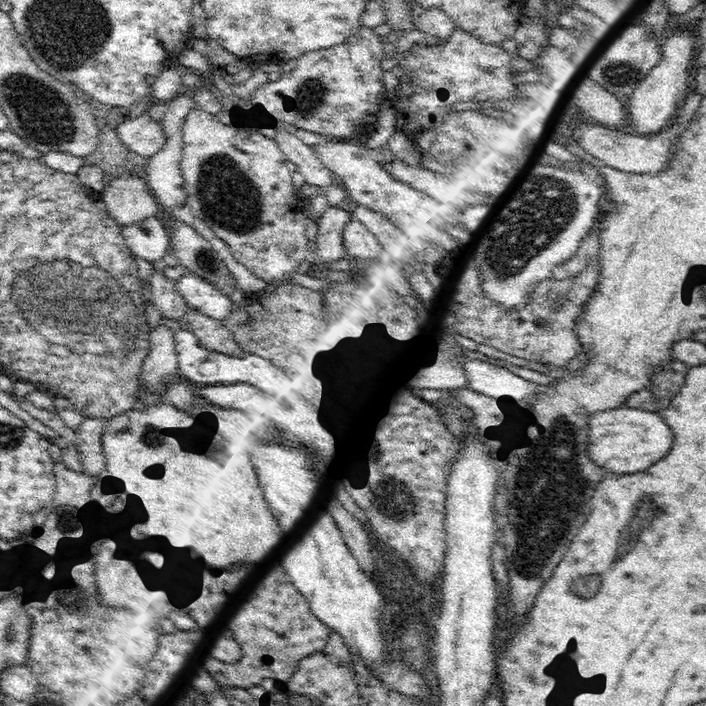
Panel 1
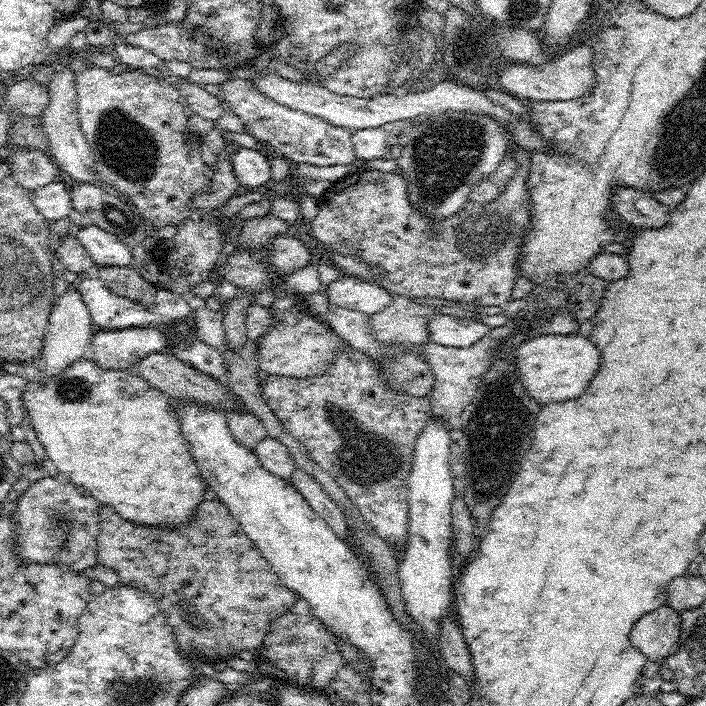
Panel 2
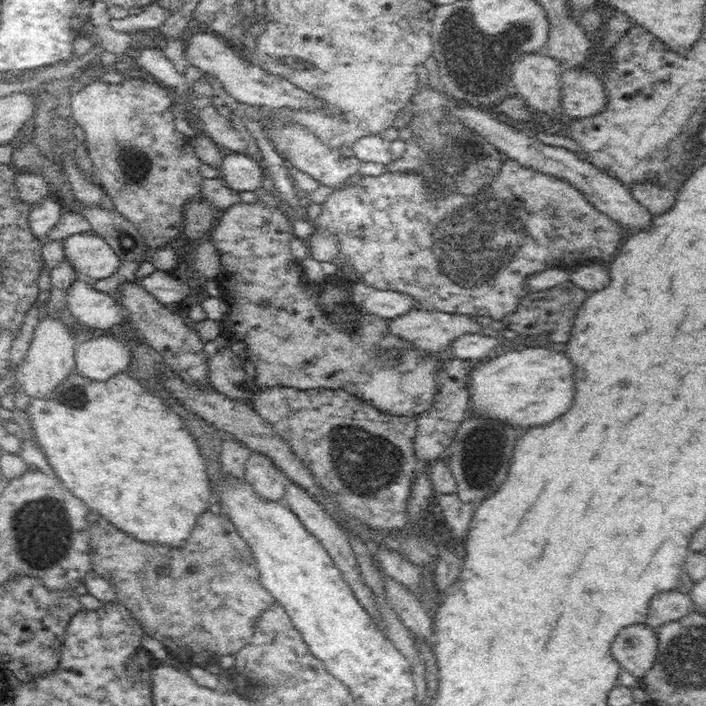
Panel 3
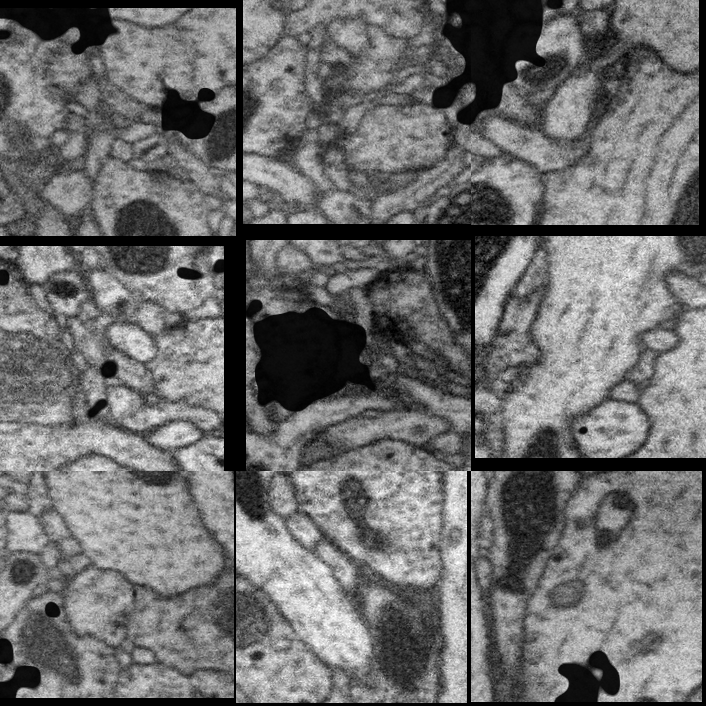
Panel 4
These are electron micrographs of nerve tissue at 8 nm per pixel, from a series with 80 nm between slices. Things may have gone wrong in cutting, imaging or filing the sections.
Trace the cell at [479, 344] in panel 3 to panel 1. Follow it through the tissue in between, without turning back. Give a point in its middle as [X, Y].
[484, 377]

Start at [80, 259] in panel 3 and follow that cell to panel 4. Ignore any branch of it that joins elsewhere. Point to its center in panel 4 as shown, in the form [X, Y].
[132, 338]

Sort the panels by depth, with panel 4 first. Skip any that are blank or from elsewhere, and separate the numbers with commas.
4, 1, 2, 3

